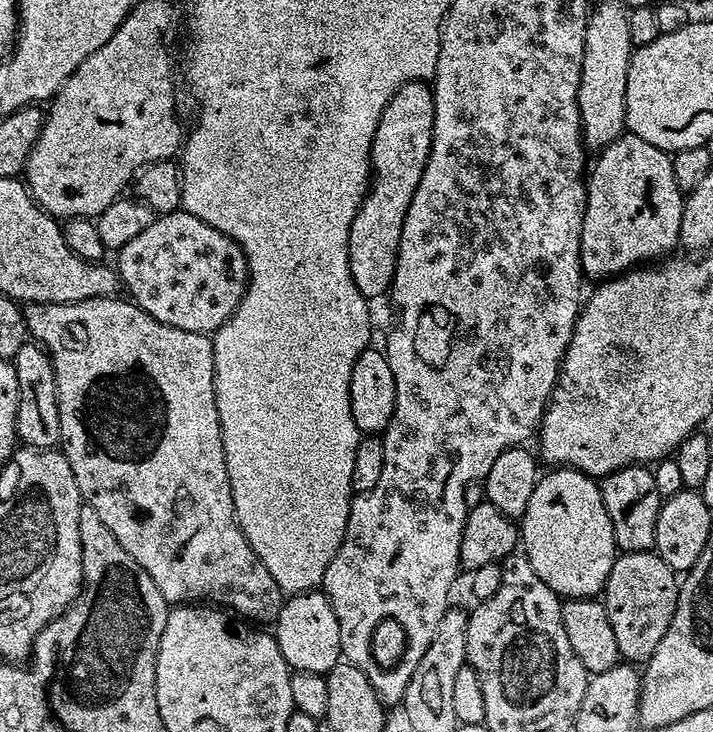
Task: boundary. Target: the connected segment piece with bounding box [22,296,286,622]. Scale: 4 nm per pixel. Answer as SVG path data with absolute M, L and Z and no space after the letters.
M93 296L91 300L74 300L64 303L32 302L22 312L27 331L37 336L35 339L43 345L52 358L52 368L56 371L56 397L60 419L58 444L64 457L70 462L70 470L74 470L80 495L86 501L88 508L98 510L98 518L102 518L102 522L110 526L114 538L118 538L118 542L122 542L125 550L147 570L150 578L154 578L154 586L158 586L158 590L169 605L207 602L209 605L231 610L237 617L247 618L252 622L275 621L285 602L286 594L278 586L278 582L274 582L274 574L266 570L262 558L258 558L246 534L240 529L239 522L236 521L232 483L228 477L226 454L220 433L220 415L216 405L216 371L211 339L202 332L182 330L158 322L149 312L143 312L141 308L137 308L135 303L127 299L124 299L125 301L116 299L112 296Z

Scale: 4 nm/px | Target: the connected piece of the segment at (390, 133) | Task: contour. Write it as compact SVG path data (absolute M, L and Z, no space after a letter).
M411 80L396 91L386 110L382 110L372 144L374 179L354 218L348 243L351 270L366 298L380 296L383 292L385 295L392 287L404 219L432 149L435 109L435 91L423 80Z

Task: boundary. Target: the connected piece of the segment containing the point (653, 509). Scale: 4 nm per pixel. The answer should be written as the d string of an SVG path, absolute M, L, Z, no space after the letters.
M648 466L619 468L599 481L600 493L612 519L616 547L621 553L651 552L656 546L656 523L662 497L655 489L653 469Z

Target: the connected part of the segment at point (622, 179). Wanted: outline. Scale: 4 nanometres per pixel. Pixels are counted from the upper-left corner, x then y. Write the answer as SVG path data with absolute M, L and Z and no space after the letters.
M622 134L621 136L616 139L612 144L607 144L606 147L602 149L602 151L599 153L600 156L596 160L596 165L593 166L591 165L590 168L590 175L587 177L586 180L586 187L588 190L588 201L586 201L586 210L584 211L584 221L582 222L582 234L580 235L580 266L583 272L583 275L585 277L588 276L600 276L596 278L611 278L617 274L623 274L629 270L635 269L637 266L643 265L645 262L652 262L655 260L652 260L655 258L655 256L660 256L663 257L665 254L663 252L668 252L671 250L672 247L677 247L678 241L680 239L680 219L683 218L684 216L684 202L685 202L685 197L682 195L682 189L679 186L679 183L676 181L676 176L675 176L675 170L673 168L673 157L669 155L669 153L662 151L658 146L654 146L650 142L646 142L642 138L635 136L633 134Z

